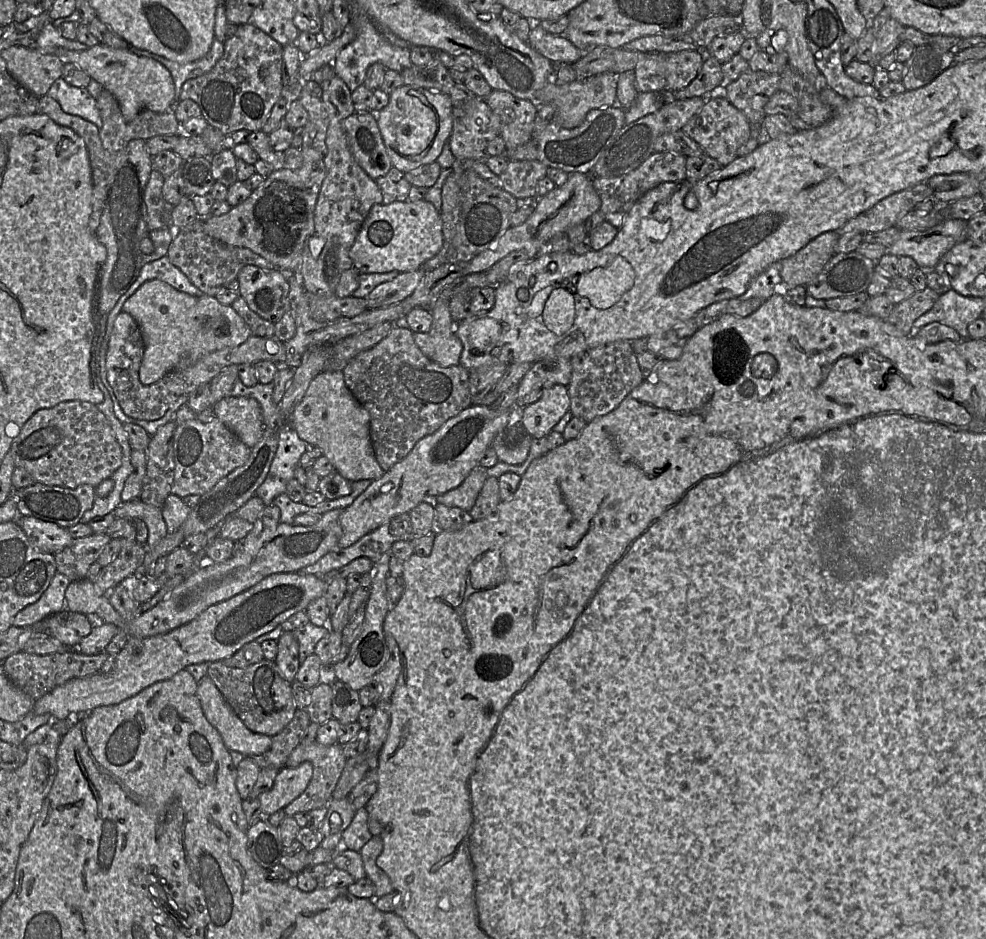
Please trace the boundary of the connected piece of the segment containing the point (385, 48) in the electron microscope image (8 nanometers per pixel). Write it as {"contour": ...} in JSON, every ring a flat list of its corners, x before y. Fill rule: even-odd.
{"contour":[[351,7,351,23,354,25,356,36,336,55,333,61,335,75,346,83,351,92,364,83,366,70,373,63,379,62,386,69,398,72,413,65,410,60,410,47,391,44,366,13,360,12,356,7]]}

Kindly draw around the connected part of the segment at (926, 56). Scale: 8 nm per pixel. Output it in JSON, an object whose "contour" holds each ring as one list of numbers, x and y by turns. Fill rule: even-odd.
{"contour":[[931,44,916,46,911,57,904,63,902,83,907,91,931,83,954,62,955,51,942,50]]}

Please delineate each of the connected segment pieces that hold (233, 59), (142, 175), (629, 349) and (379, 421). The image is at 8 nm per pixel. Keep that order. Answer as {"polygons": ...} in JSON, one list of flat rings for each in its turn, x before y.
{"polygons":[[[251,23,238,25,236,33,224,42,224,53,212,70,185,81,180,100,192,99,200,107,209,125,229,136,238,130,255,132,262,129,275,103,285,95,282,84,283,46]],[[103,89,96,98,102,118,99,129,94,123,63,111,52,97,39,98,37,113,48,115,55,123,71,128,84,139,92,171,93,195,89,227,98,241,107,250,107,259,99,281,96,299,97,312,109,313,119,298,126,293,137,279,142,266,140,242,149,236,144,191,152,171,152,159,146,147,146,140,158,135,180,133,175,108,162,113,142,110,132,121,125,121,115,97]],[[626,340,614,341,585,350,571,359,571,379,568,393,570,409,574,417,585,422,607,415,616,409,624,399,645,379,632,343]],[[393,325,386,337,353,357,342,372,348,389,370,414,371,442,384,472,403,459,420,439,434,433,448,419,472,404,469,370,460,364,443,367,426,357,416,345,409,328]]]}

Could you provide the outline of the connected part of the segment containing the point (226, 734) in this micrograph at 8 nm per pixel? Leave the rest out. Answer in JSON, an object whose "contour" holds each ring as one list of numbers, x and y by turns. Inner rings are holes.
{"contour":[[207,675,198,681,197,696,206,719,219,732,229,751,252,757,270,748,272,736,249,730]]}

